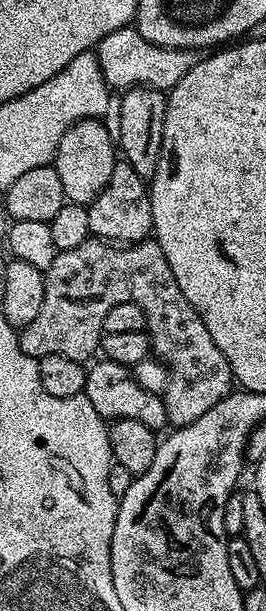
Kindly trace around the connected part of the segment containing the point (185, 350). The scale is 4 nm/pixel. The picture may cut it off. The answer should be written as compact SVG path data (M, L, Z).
M90 236L78 244L78 248L57 253L54 264L50 264L45 273L44 283L46 300L42 304L42 312L38 312L38 316L34 316L34 320L30 320L30 324L19 331L20 347L26 356L37 360L46 356L70 356L70 360L79 362L91 359L91 354L95 355L100 348L104 334L102 320L106 312L110 312L114 304L137 302L148 317L146 330L152 339L152 354L168 367L168 387L164 389L162 397L168 421L173 427L179 428L198 420L202 412L210 412L214 404L233 393L234 379L230 364L226 356L222 356L218 344L214 344L210 331L206 329L206 324L202 324L202 316L198 316L194 304L190 304L182 288L178 288L178 280L174 280L174 272L170 272L166 252L162 252L159 242L145 240L135 246L117 248L113 243Z

